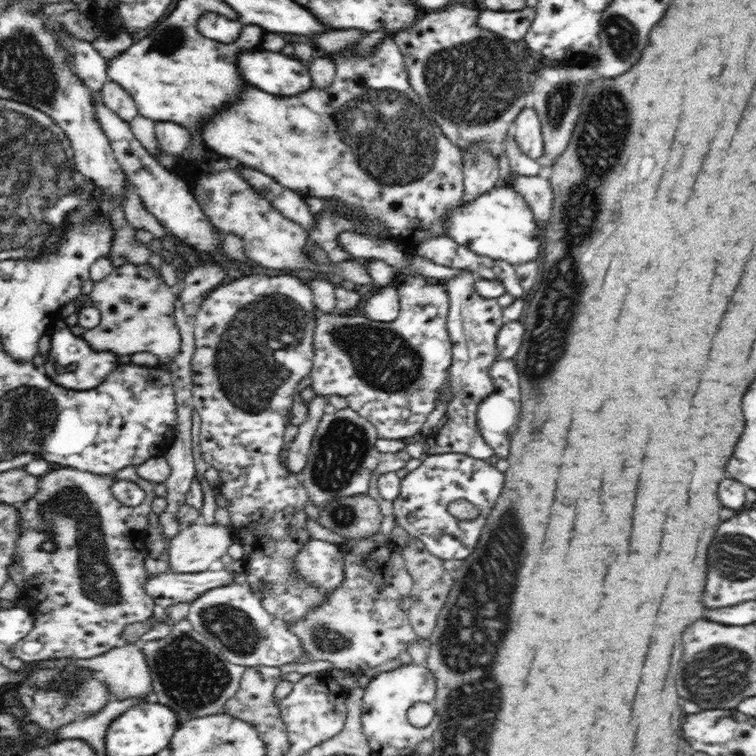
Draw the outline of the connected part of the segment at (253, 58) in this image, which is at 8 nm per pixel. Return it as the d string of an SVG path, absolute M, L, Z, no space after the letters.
M240 51L237 54L238 73L248 84L278 96L296 96L311 88L307 64L284 53Z

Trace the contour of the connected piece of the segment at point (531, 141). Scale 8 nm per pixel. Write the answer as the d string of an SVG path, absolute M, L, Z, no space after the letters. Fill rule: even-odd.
M530 105L524 107L513 120L511 132L526 156L541 161L544 155L544 141L536 109Z

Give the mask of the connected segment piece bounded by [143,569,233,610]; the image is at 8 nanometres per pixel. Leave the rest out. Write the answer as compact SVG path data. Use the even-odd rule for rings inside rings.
M228 569L195 573L164 572L157 576L148 575L143 587L158 609L181 602L191 603L199 594L233 581L233 573Z

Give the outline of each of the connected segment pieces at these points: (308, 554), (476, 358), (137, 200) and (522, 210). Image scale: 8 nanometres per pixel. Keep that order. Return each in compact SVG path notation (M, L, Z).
M313 539L290 561L300 581L316 589L322 587L330 596L345 579L343 576L344 553L345 548Z
M463 269L463 273L457 277L443 282L449 298L447 329L452 343L451 365L448 369L451 401L440 422L426 438L425 455L456 452L478 460L487 460L494 453L478 431L477 410L480 401L495 391L489 368L498 359L495 340L505 321L502 316L503 308L497 300L482 298L476 294L473 289L476 279L478 277L474 272Z
M124 182L126 187L125 204L123 205L124 215L126 220L136 230L144 229L155 235L156 242L164 239L167 235L163 226L146 210L143 206L142 199L138 196L138 193L133 189L133 186L129 182Z
M511 183L492 187L475 199L466 206L456 206L445 216L447 235L450 238L480 256L503 260L514 266L538 258L542 228L536 225L530 207Z

